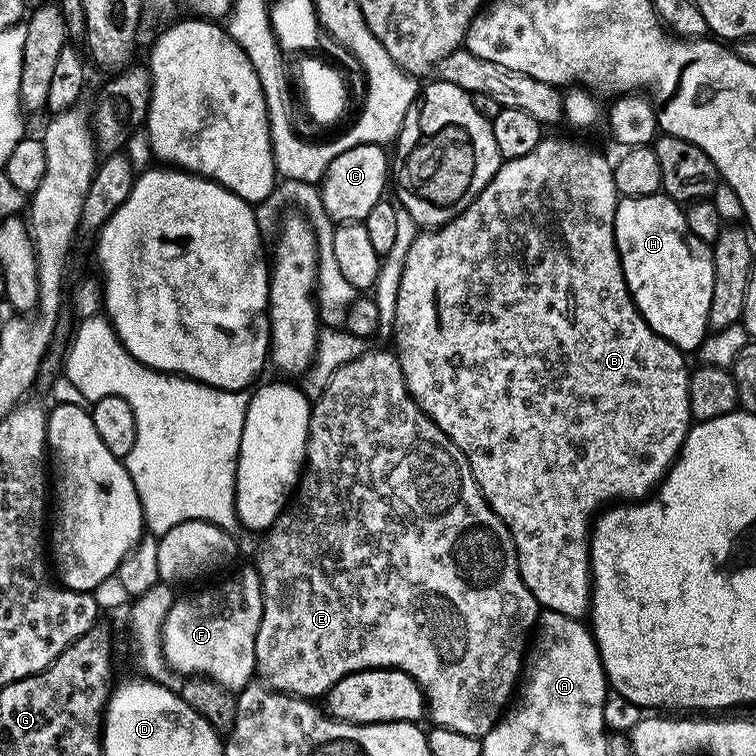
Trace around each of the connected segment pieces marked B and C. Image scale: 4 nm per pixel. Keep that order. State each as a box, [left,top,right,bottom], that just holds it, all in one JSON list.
[[390,138,693,618],[318,144,390,222]]

